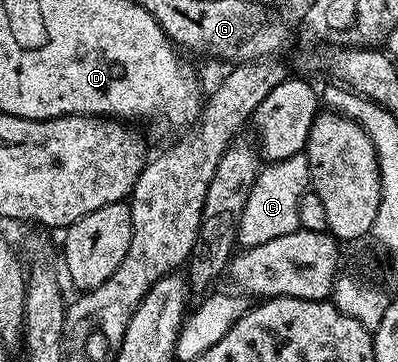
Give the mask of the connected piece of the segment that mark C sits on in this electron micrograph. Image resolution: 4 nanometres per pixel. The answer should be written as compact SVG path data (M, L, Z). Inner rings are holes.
M304 152L290 156L286 160L268 162L256 175L250 194L246 196L246 206L240 216L238 242L241 247L266 244L277 236L286 236L300 229L298 204L300 198L309 193L310 181L307 156Z

